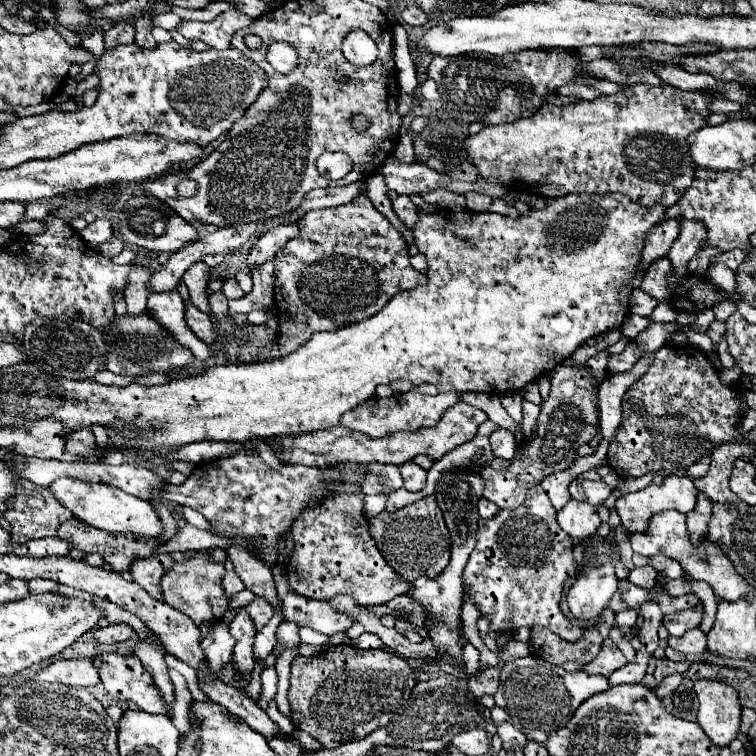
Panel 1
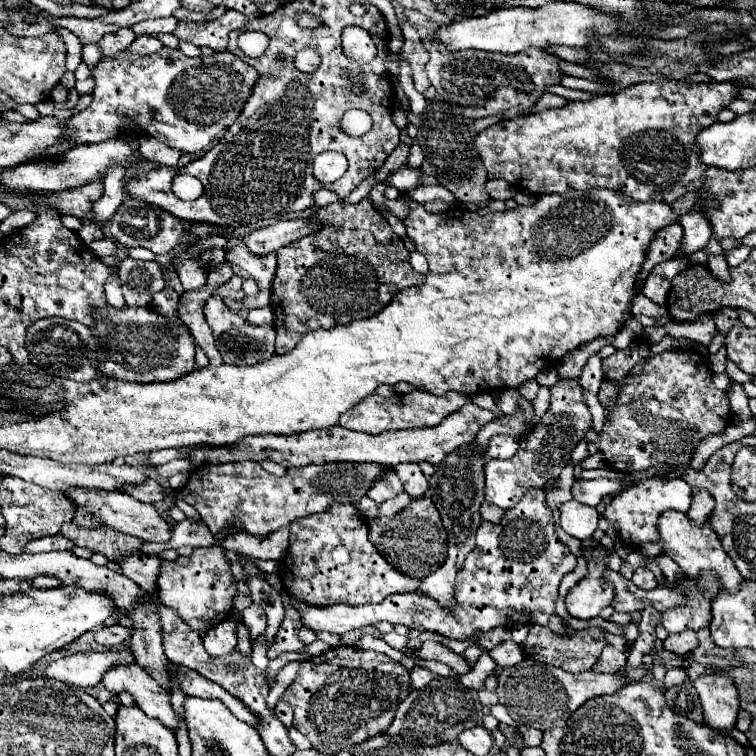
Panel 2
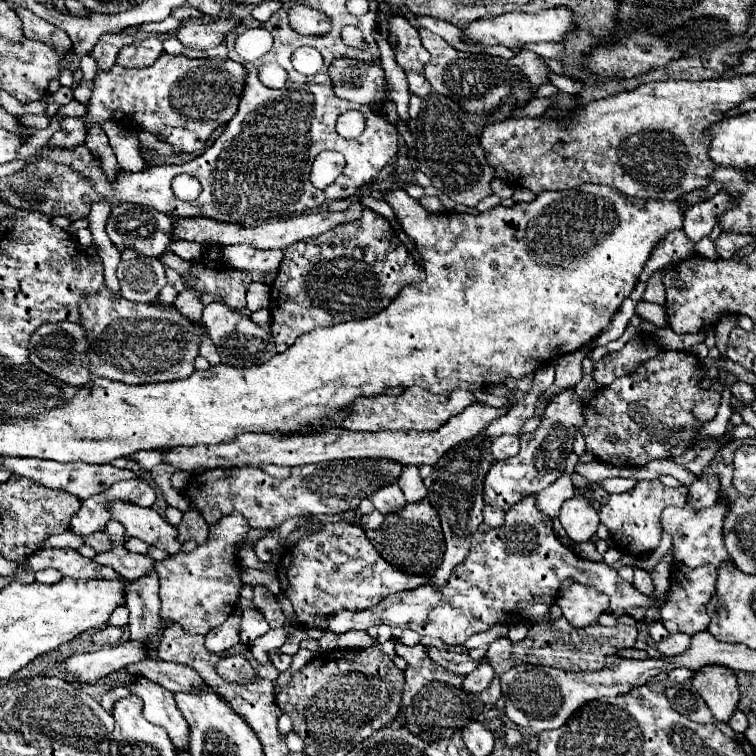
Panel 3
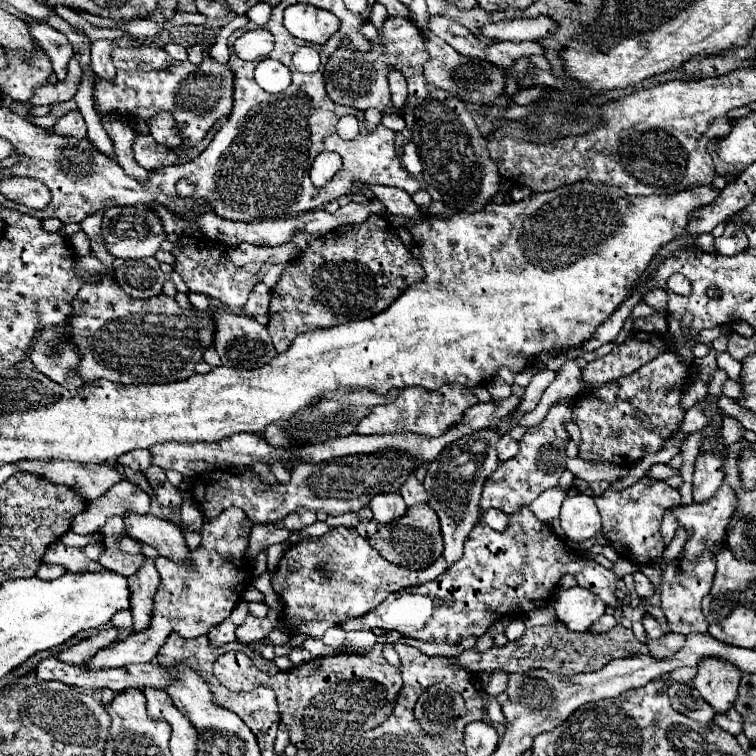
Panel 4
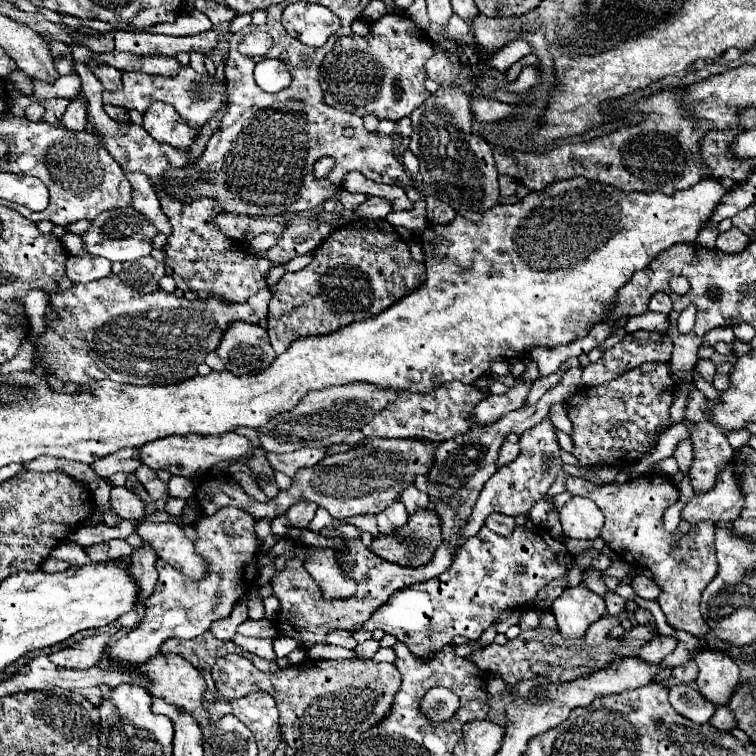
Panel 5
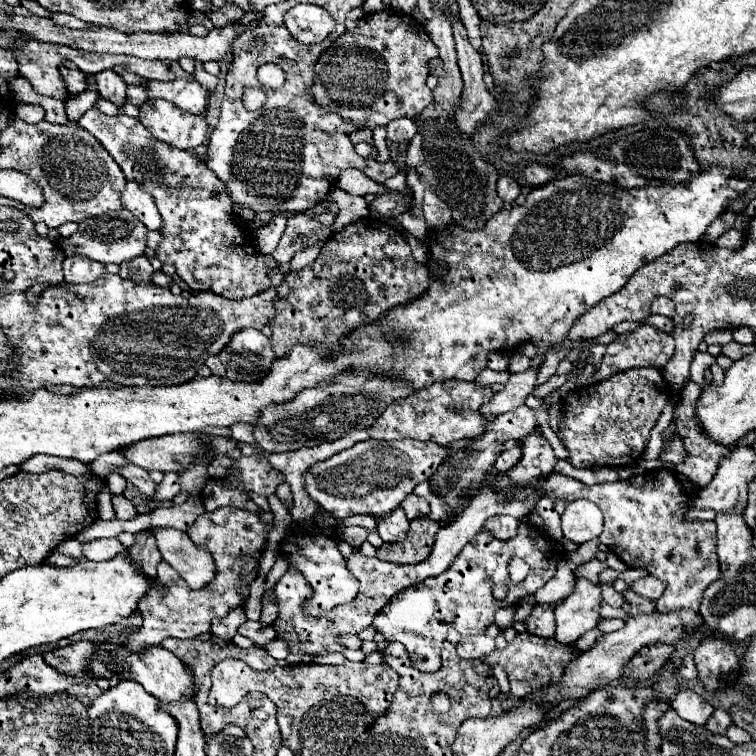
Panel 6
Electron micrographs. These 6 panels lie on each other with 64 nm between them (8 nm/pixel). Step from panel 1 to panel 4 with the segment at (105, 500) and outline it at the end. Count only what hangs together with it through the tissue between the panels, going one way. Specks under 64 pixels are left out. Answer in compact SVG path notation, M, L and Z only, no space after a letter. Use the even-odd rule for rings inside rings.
M152 514L124 516L124 524L130 532L128 534L130 538L150 544L152 548L158 550L160 556L174 560L174 562L184 562L184 564L190 562L190 548L186 546L184 532L180 526L176 526L168 520L156 518Z

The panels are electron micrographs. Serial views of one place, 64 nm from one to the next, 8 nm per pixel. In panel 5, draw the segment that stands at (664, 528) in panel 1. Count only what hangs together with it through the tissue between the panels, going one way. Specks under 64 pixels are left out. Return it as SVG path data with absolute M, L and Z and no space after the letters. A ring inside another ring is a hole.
M728 462L716 478L712 492L704 496L692 496L682 510L682 518L696 528L700 520L712 520L714 524L720 520L734 520L740 516L740 508L744 508L740 480L736 480L736 468L732 468L732 462Z

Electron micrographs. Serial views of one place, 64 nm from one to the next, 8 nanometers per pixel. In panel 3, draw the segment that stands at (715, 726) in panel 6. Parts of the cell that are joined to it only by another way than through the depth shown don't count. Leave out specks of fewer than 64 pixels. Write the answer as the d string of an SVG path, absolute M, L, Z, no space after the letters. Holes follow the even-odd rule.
M736 710L734 714L732 714L732 718L728 720L728 726L734 730L734 732L744 732L746 728L748 728L748 720L746 720L746 716L740 712L740 710Z

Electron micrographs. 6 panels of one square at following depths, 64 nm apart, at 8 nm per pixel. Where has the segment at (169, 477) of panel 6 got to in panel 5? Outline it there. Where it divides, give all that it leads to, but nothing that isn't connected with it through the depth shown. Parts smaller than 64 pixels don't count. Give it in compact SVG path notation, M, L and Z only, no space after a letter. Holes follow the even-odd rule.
M170 476L170 480L168 480L168 494L172 496L172 498L180 498L180 496L194 496L194 484L192 484L192 480L190 478L184 478L184 476Z

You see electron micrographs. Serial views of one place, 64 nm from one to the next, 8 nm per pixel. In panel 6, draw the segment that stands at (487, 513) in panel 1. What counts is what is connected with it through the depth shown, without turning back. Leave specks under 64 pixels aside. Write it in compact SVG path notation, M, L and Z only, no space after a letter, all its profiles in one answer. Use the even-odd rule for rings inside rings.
M492 516L486 520L486 530L492 532L492 536L496 536L496 540L510 540L512 536L516 536L518 530L518 520L514 516Z

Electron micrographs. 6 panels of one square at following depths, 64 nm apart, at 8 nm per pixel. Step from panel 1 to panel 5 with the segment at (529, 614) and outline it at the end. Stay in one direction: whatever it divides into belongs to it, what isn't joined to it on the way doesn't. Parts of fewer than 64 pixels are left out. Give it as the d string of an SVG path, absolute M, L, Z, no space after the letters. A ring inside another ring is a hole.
M516 516L516 528L510 536L498 536L492 530L488 530L486 526L482 526L480 532L476 536L468 538L464 542L464 548L460 548L456 552L452 566L444 574L440 574L428 582L412 584L404 590L394 592L390 596L390 600L372 614L372 618L362 626L362 630L372 632L372 630L380 628L386 634L392 634L400 642L404 642L418 660L432 660L432 656L444 644L452 644L454 636L466 636L470 640L478 640L480 634L498 620L500 612L528 606L536 598L540 588L544 588L550 580L562 576L572 566L570 558L572 556L566 550L566 546L562 542L554 540L546 528L542 532L542 528L536 526L528 516ZM518 566L524 566L526 572L516 574ZM592 568L584 570L582 582L584 582L584 584L588 584L588 588L592 588L592 592L596 592L596 594L600 594L600 596L604 596L604 594L606 594L606 584L604 584L602 574L600 574L598 570L592 570Z

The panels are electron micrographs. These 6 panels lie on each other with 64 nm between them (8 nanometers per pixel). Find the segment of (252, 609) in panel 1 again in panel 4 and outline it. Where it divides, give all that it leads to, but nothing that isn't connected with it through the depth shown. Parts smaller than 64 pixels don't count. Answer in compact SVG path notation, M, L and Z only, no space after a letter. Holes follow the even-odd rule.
M248 614L246 620L244 620L244 624L238 626L236 636L238 636L240 642L248 644L248 642L254 642L254 640L266 638L272 630L274 630L274 624L268 618L256 618L256 616Z

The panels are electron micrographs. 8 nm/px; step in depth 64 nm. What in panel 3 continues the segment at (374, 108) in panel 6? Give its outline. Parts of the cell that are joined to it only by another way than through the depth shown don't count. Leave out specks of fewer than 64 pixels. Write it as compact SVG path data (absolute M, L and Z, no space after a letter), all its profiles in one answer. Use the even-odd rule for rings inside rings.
M390 16L390 34L396 36L396 62L406 72L410 92L424 98L430 92L430 84L424 78L424 64L430 60L428 50L420 42L418 28L414 28L404 16ZM336 58L330 64L330 76L334 92L342 100L356 104L384 104L389 100L384 71L378 62Z

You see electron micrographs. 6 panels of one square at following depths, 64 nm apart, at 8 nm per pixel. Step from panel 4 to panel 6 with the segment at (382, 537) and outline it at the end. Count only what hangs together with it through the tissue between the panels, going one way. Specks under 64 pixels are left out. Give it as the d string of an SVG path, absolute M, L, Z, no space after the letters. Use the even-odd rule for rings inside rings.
M416 518L410 522L406 540L398 544L384 544L382 548L378 548L378 558L394 564L418 564L430 556L438 530L438 522L430 518Z

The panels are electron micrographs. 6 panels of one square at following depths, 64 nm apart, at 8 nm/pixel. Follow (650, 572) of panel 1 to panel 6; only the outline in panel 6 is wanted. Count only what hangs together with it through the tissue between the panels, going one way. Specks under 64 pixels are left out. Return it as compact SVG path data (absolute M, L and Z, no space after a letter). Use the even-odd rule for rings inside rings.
M654 576L636 580L630 588L632 588L636 594L646 596L646 598L652 598L652 600L658 600L658 598L664 594L664 582L662 582L662 580L656 580Z

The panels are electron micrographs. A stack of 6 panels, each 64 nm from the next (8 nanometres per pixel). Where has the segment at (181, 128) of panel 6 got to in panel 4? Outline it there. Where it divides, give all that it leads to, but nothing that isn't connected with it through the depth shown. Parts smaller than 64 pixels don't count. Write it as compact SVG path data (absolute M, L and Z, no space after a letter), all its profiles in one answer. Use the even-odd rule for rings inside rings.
M156 112L156 116L148 122L150 126L150 136L168 146L168 148L182 148L182 140L180 140L180 132L176 132L176 122L172 120L172 112Z

